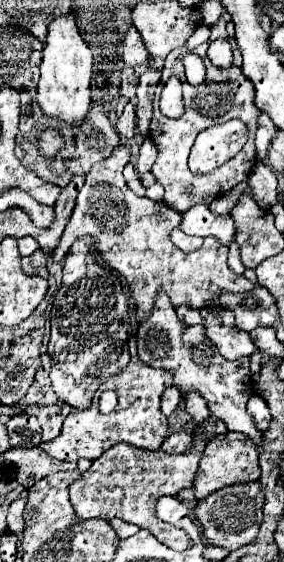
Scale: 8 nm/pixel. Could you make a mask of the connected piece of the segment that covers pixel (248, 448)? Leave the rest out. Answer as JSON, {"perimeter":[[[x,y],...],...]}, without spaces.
{"perimeter":[[[227,431],[227,433],[217,435],[215,439],[211,439],[207,443],[207,447],[203,451],[203,457],[199,461],[199,471],[195,475],[193,487],[177,493],[177,497],[181,501],[199,501],[199,499],[205,499],[207,495],[215,493],[217,489],[223,489],[223,487],[229,487],[229,485],[235,485],[235,483],[257,481],[259,475],[261,475],[259,453],[253,447],[253,443],[247,439],[247,435]]]}

